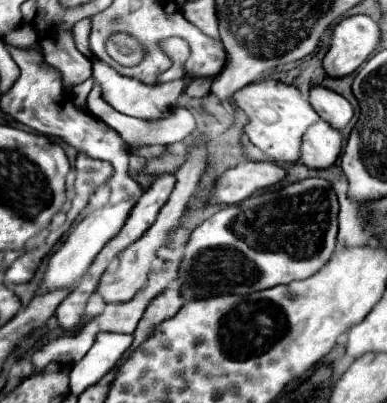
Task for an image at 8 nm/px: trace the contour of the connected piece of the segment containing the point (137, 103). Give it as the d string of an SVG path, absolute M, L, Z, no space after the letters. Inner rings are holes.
M91 59L91 63L93 63L93 79L95 79L95 83L101 85L103 99L111 107L115 107L119 113L129 115L129 117L137 117L137 119L163 119L163 117L167 117L175 109L177 99L185 87L183 79L161 83L161 85L159 83L147 85L147 83L141 83L139 79L131 79L131 77L123 77L119 73L115 73L107 63L103 63L99 59Z

